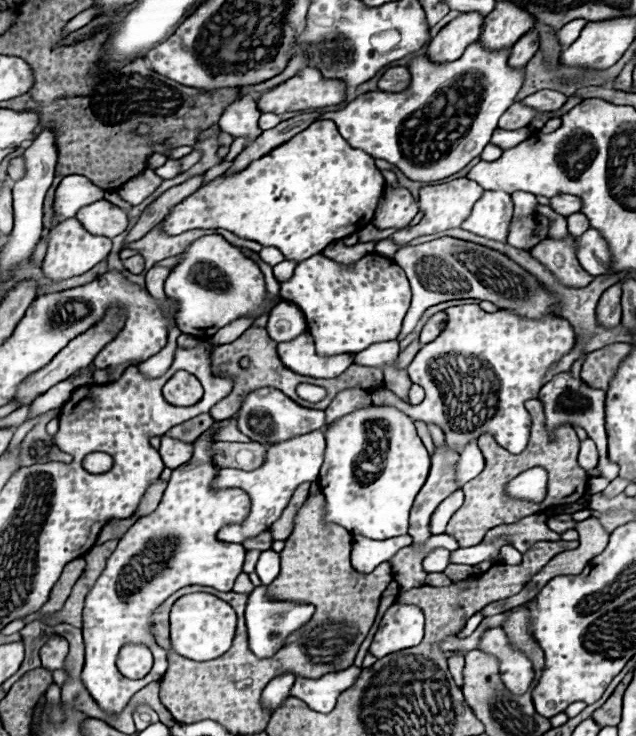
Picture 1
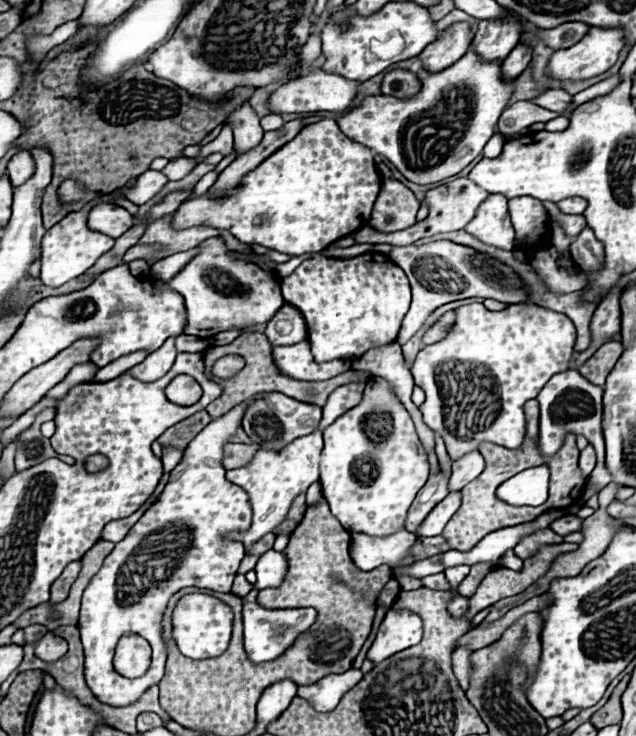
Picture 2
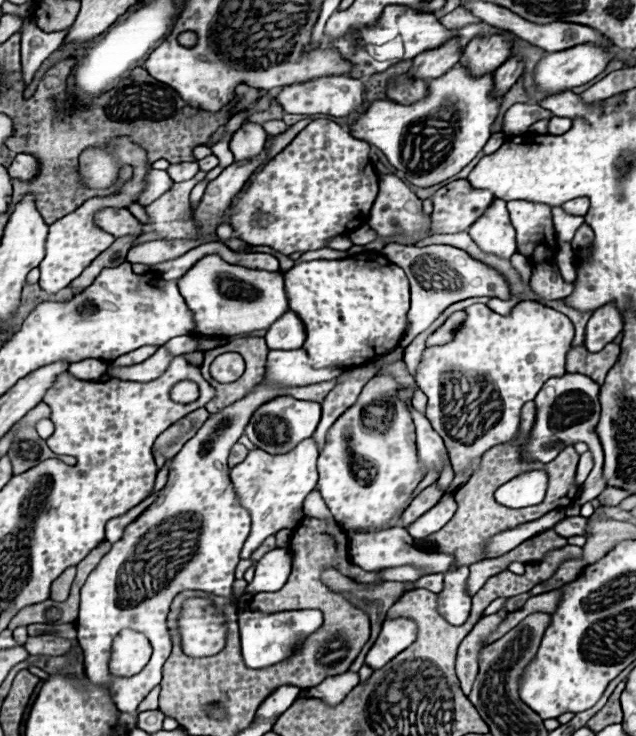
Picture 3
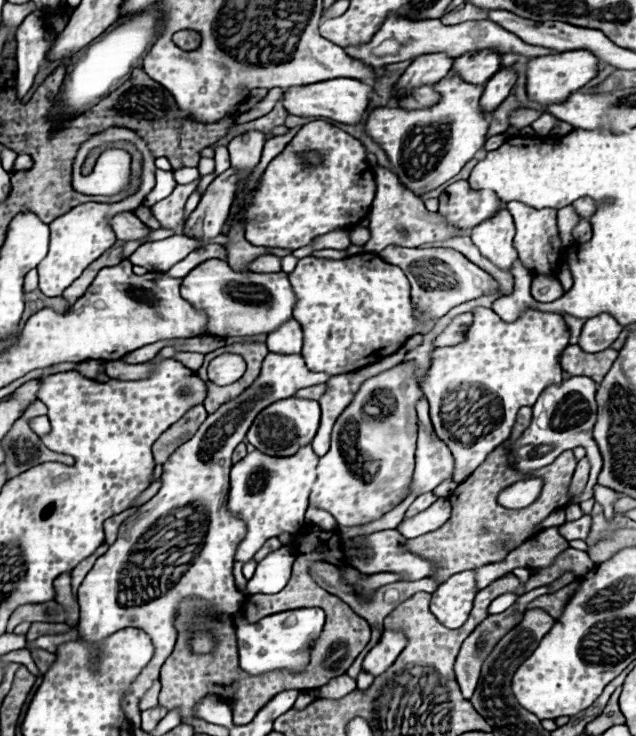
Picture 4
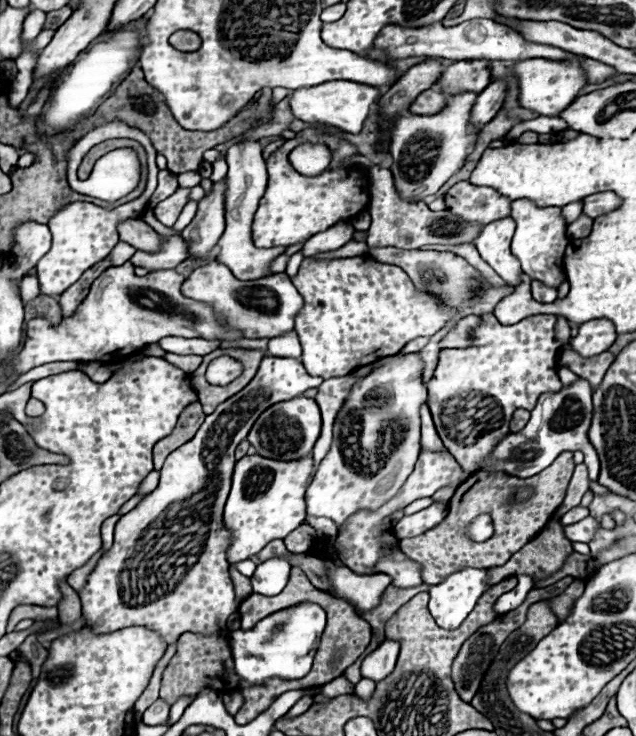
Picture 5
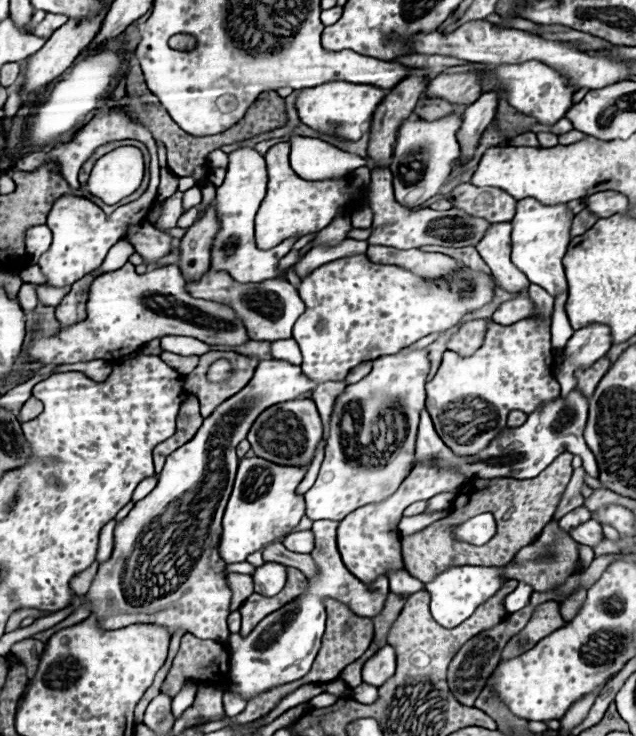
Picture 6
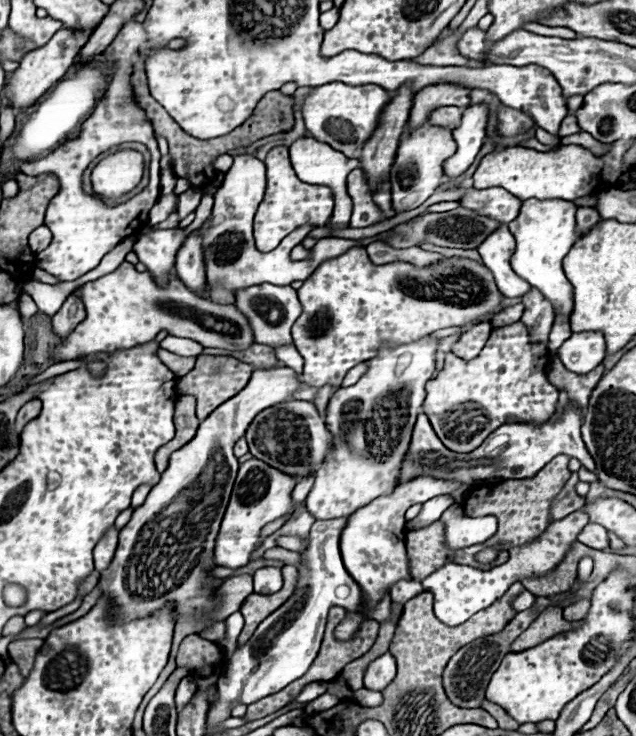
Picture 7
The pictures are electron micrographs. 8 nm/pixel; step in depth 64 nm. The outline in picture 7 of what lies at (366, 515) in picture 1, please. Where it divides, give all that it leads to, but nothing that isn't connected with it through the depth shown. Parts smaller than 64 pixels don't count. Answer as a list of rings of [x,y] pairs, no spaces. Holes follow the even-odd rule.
[[[416,340],[412,344],[402,344],[394,350],[382,348],[378,356],[368,360],[368,372],[350,388],[340,388],[334,392],[326,412],[326,426],[332,434],[332,448],[326,454],[324,464],[316,472],[316,482],[306,498],[306,508],[316,520],[332,520],[350,516],[354,510],[370,504],[374,498],[388,496],[394,492],[400,476],[400,466],[410,448],[412,430],[416,416],[422,412],[422,402],[426,398],[424,384],[434,372],[434,352],[438,340]]]

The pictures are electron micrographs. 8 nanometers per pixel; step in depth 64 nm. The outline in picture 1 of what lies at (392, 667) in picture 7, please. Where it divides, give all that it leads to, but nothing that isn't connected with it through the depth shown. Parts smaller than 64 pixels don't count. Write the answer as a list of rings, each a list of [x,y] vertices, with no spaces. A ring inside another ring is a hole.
[[[394,602],[372,640],[370,652],[376,658],[384,658],[392,652],[418,646],[424,636],[424,612],[414,604]]]

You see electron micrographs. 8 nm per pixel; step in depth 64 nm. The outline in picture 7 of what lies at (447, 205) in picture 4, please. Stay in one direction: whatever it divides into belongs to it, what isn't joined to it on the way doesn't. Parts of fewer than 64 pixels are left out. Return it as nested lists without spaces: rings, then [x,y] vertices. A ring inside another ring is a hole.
[[[464,188],[466,194],[460,198],[460,206],[478,212],[480,216],[488,216],[492,220],[498,220],[500,224],[512,222],[520,212],[520,200],[512,196],[510,192],[504,192],[504,188]]]

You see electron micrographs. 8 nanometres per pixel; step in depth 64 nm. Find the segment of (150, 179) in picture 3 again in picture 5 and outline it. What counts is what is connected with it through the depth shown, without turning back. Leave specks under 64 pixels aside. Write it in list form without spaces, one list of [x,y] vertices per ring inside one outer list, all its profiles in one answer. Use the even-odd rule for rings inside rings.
[[[160,170],[158,172],[158,188],[156,192],[152,194],[150,202],[148,202],[148,208],[154,208],[158,202],[166,200],[170,194],[174,194],[178,188],[178,180],[176,180],[176,174],[170,172],[170,170]]]

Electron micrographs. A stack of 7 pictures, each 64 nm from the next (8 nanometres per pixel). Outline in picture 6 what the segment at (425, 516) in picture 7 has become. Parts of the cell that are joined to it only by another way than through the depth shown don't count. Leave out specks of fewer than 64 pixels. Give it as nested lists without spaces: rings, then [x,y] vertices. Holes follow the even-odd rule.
[[[444,492],[444,494],[434,496],[432,500],[428,500],[428,508],[426,508],[426,512],[434,512],[434,510],[446,510],[446,508],[450,508],[450,506],[452,506],[454,496],[456,496],[456,494],[452,494],[452,492]]]

